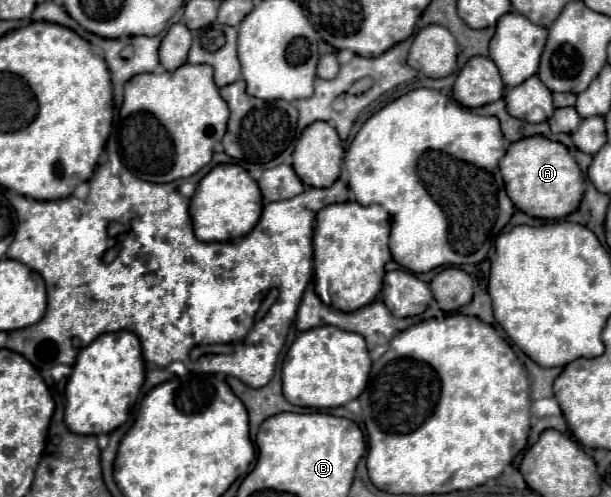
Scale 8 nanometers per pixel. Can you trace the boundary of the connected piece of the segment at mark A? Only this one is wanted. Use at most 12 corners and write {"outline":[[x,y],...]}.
{"outline":[[546,136],[512,142],[500,172],[514,206],[560,220],[584,194],[580,166]]}

